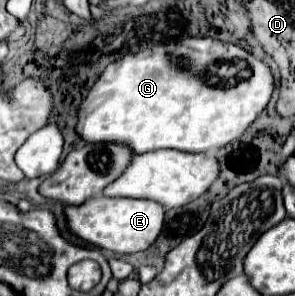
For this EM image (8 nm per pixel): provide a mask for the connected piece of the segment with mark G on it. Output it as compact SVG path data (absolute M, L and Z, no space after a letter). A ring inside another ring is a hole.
M185 38L181 40L181 48L145 48L139 50L137 54L127 54L123 58L113 60L95 80L95 84L89 88L87 96L81 100L77 108L77 124L75 132L77 136L87 142L87 144L99 144L99 142L115 142L115 144L125 144L131 148L133 154L143 154L159 148L175 148L181 152L209 152L215 148L223 148L235 140L241 138L241 134L249 128L249 124L257 118L257 114L267 106L269 98L273 92L273 76L271 70L257 60L253 54L245 52L243 48L221 42L215 38ZM203 46L203 54L195 54L195 48ZM175 56L181 56L185 68L181 70L177 62L173 62ZM241 58L247 62L251 68L251 78L245 82L239 82L237 86L231 88L217 88L209 86L207 82L201 80L201 74L205 68L213 62L219 60L233 60Z

